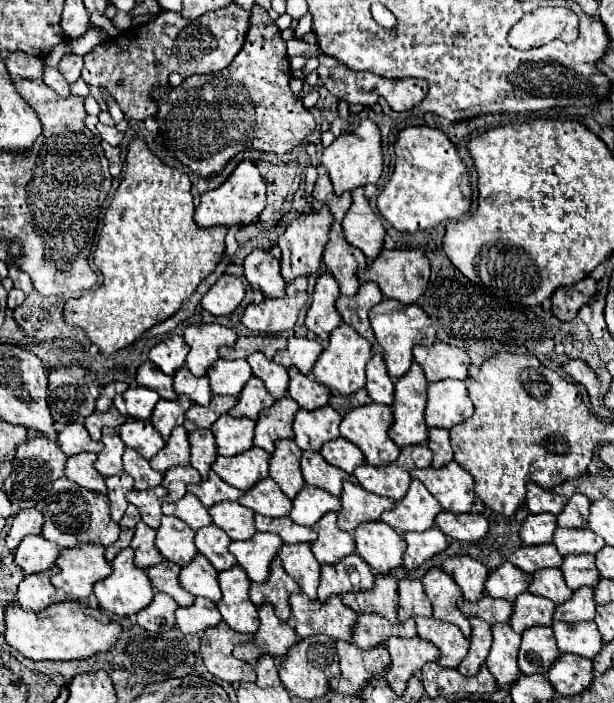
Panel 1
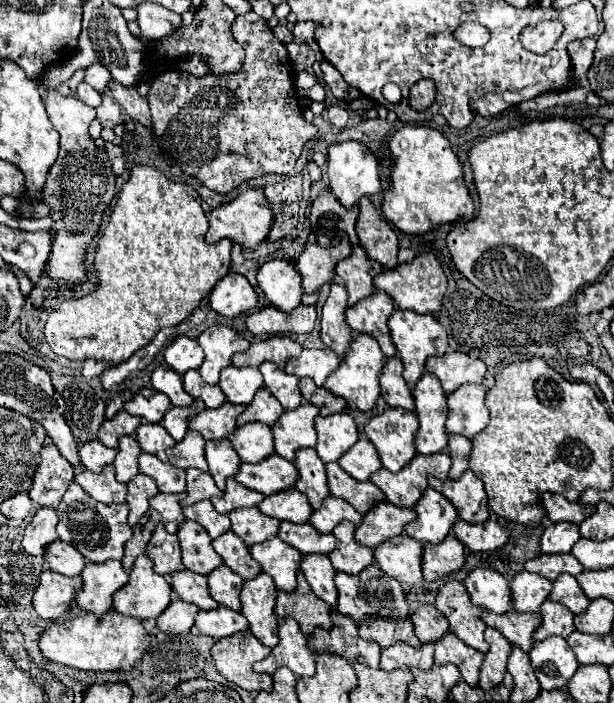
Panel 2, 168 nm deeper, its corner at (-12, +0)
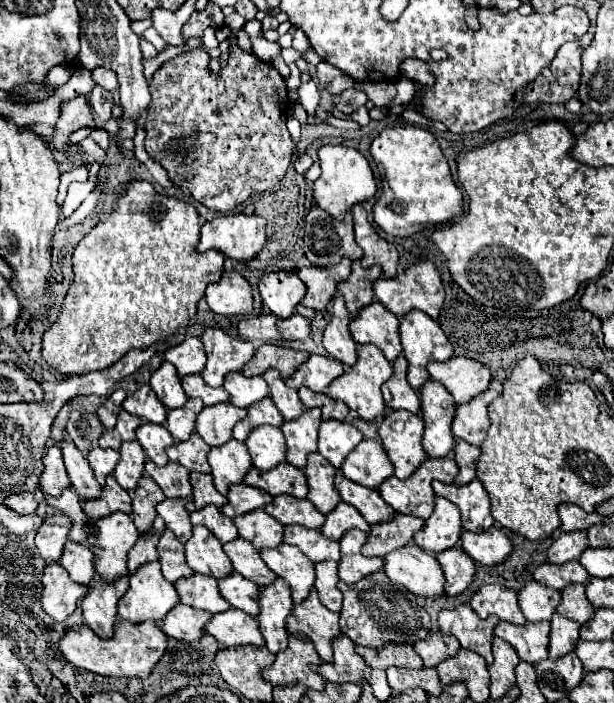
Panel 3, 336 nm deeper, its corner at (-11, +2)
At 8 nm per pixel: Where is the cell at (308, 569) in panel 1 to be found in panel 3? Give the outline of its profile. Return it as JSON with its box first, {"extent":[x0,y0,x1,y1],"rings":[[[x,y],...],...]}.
{"extent":[315,561,341,611],"rings":[[[323,561],[315,565],[315,589],[319,593],[319,599],[323,601],[325,607],[329,607],[331,611],[339,611],[341,609],[341,591],[337,589],[337,561]]]}

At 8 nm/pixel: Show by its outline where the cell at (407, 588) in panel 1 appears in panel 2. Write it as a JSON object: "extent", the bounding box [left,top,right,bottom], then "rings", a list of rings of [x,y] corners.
{"extent":[412,605,450,643],"rings":[[[420,605],[418,611],[412,615],[412,623],[420,643],[436,643],[450,629],[448,619],[438,613],[434,605]]]}

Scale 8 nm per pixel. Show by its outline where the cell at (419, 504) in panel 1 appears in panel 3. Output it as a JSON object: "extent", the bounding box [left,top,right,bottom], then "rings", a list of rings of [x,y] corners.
{"extent":[413,495,463,553],"rings":[[[437,495],[431,517],[425,519],[423,529],[417,531],[413,539],[423,551],[439,553],[457,545],[461,531],[463,529],[461,529],[459,509],[451,501]]]}

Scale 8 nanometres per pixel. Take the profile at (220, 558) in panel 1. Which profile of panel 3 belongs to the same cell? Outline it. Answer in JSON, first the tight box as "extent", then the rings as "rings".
{"extent":[223,537,275,585],"rings":[[[237,537],[237,539],[229,541],[229,543],[225,543],[223,551],[231,559],[233,569],[237,573],[241,573],[245,579],[249,579],[249,581],[253,581],[257,585],[267,585],[267,583],[271,583],[275,579],[273,571],[259,557],[259,551],[255,547],[251,547],[251,543],[247,543],[245,539]]]}

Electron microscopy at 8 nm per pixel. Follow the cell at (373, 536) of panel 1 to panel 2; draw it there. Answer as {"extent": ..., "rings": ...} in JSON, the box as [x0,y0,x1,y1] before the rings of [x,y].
{"extent":[374,535,424,587],"rings":[[[400,535],[378,545],[378,549],[374,549],[374,559],[386,575],[414,587],[422,583],[422,553],[424,545],[420,545],[420,541]]]}

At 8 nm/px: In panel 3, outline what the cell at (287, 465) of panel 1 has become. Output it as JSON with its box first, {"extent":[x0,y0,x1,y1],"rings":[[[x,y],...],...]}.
{"extent":[305,453,341,515],"rings":[[[309,453],[305,475],[307,475],[307,485],[309,485],[307,499],[323,515],[327,515],[341,501],[333,485],[335,467],[331,467],[331,463],[327,463],[327,459],[323,459],[319,453]]]}

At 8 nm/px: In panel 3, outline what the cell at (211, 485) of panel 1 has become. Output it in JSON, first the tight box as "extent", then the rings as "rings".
{"extent":[219,483,273,517],"rings":[[[239,483],[239,485],[229,487],[227,499],[229,499],[227,505],[223,505],[219,511],[227,517],[237,517],[237,515],[243,515],[247,511],[265,507],[273,497],[267,491],[259,491],[255,487]]]}

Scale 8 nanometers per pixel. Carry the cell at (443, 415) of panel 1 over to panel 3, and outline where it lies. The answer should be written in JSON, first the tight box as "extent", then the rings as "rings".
{"extent":[453,389,499,445],"rings":[[[493,389],[483,391],[481,395],[473,397],[469,403],[457,405],[453,415],[453,435],[471,443],[479,445],[489,429],[489,417],[487,417],[487,405],[497,397],[499,393]]]}

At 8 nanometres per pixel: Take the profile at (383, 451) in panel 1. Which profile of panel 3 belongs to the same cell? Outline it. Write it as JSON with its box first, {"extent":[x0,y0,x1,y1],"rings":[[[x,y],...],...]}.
{"extent":[377,411,427,477],"rings":[[[393,411],[377,429],[383,449],[389,455],[389,461],[395,467],[395,477],[409,477],[423,459],[427,459],[421,437],[423,437],[423,419],[409,411]]]}

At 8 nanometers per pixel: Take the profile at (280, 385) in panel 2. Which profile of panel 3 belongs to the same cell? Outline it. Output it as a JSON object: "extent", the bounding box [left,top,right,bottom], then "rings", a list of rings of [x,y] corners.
{"extent":[263,369,305,421],"rings":[[[267,369],[267,371],[263,373],[263,379],[267,381],[269,391],[271,391],[269,395],[271,395],[271,399],[275,401],[277,409],[283,413],[283,419],[291,421],[291,419],[295,419],[297,415],[301,415],[301,413],[305,411],[305,405],[301,403],[297,391],[285,385],[285,381],[283,381],[281,375],[279,375],[279,371]]]}

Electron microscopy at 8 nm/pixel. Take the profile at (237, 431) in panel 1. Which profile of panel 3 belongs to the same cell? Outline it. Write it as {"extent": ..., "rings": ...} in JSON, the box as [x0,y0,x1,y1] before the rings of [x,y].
{"extent":[245,425,285,471],"rings":[[[261,425],[255,427],[245,439],[245,447],[257,469],[267,471],[285,461],[285,437],[279,427]]]}

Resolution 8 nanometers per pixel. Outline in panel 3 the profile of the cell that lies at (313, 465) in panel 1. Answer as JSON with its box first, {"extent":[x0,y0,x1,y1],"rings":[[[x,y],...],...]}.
{"extent":[335,469,395,525],"rings":[[[337,469],[337,473],[335,473],[335,487],[341,495],[341,501],[353,505],[365,517],[365,521],[371,525],[387,521],[395,515],[395,511],[391,511],[391,507],[387,507],[387,503],[383,503],[383,497],[375,489],[349,481],[341,473],[341,469]]]}

